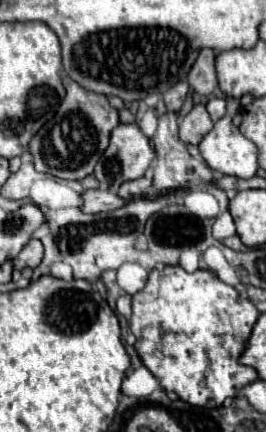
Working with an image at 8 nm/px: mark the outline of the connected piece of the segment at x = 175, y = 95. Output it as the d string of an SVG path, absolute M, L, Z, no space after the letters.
M177 82L175 86L171 86L165 94L163 94L163 100L165 100L165 106L169 112L177 112L185 98L187 98L187 92L189 92L189 84L187 82Z

